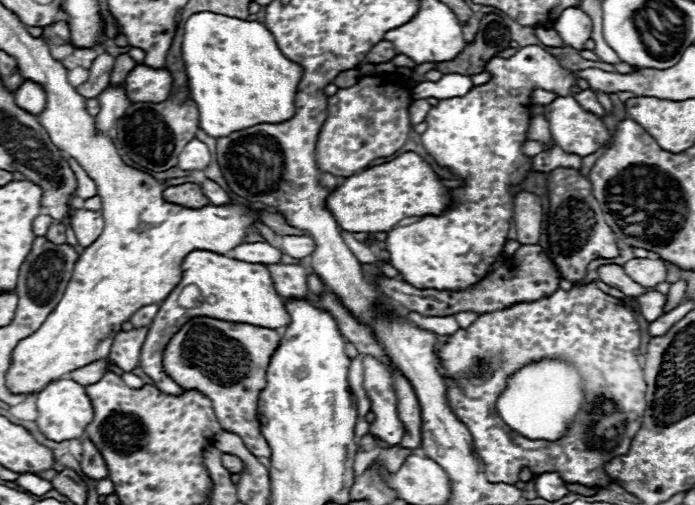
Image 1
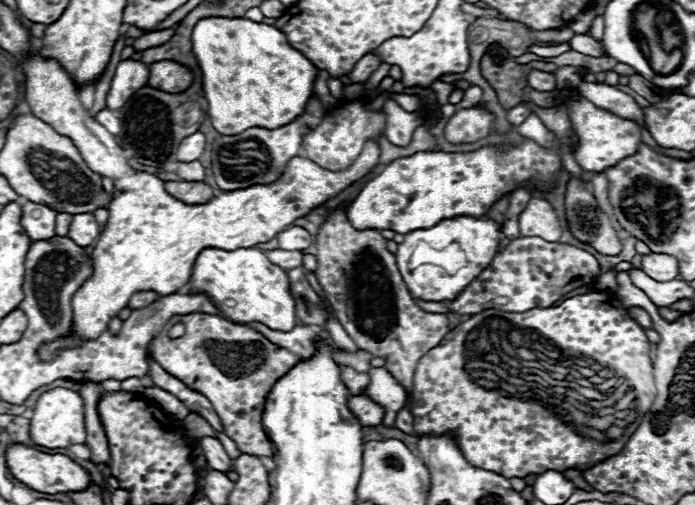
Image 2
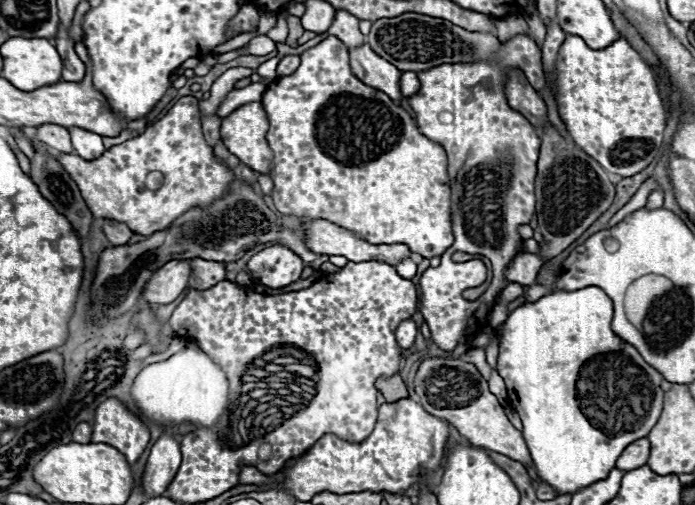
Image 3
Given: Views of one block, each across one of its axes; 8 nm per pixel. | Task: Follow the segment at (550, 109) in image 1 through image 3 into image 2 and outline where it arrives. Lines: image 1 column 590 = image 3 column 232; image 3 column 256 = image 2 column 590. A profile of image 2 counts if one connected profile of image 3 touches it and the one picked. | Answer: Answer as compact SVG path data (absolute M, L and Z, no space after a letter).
M576 96L570 102L566 102L566 108L568 108L572 128L580 136L580 146L574 158L586 172L604 172L610 166L616 166L620 160L638 152L640 126L636 122L618 118L602 108L596 108L592 102L588 102L582 96Z

